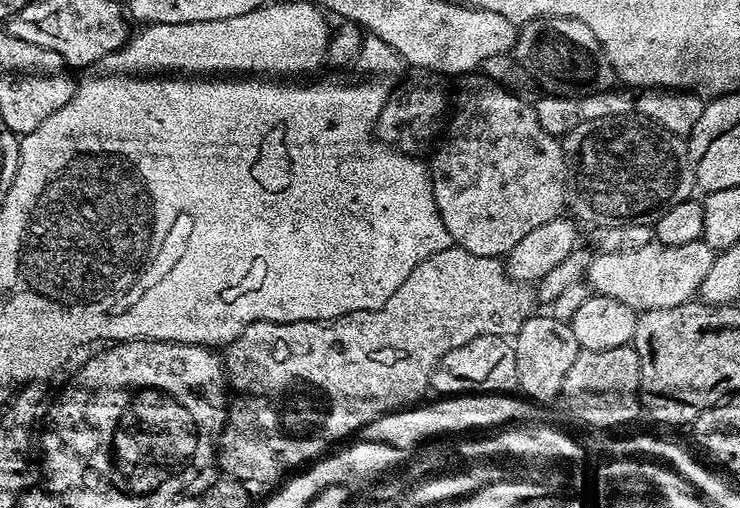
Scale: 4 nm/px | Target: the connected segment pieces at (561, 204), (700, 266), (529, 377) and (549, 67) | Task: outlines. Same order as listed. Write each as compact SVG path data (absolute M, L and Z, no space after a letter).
M465 74L459 77L457 84L460 85L456 88L456 113L452 121L451 116L447 121L446 131L439 137L430 163L430 194L447 239L455 247L470 250L470 254L504 258L530 230L565 211L564 150L557 137L542 130L536 109L529 101L515 96L483 74Z
M703 239L683 246L651 243L629 252L601 252L593 255L586 283L597 296L618 298L638 314L687 304L700 290L716 254Z
M533 314L515 334L516 373L518 374L518 389L527 399L540 406L546 406L552 399L557 399L562 390L562 382L570 365L582 349L578 346L578 338L574 338L571 323L566 320L556 320L551 314Z
M537 16L519 25L514 55L533 81L554 96L581 98L611 89L617 83L610 58L606 58L598 38L594 38L594 30L575 18Z

